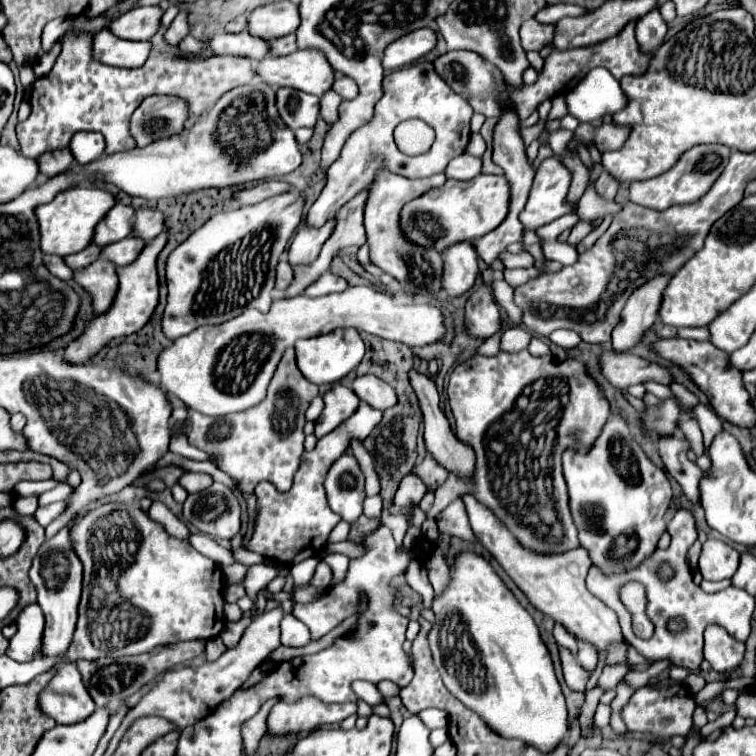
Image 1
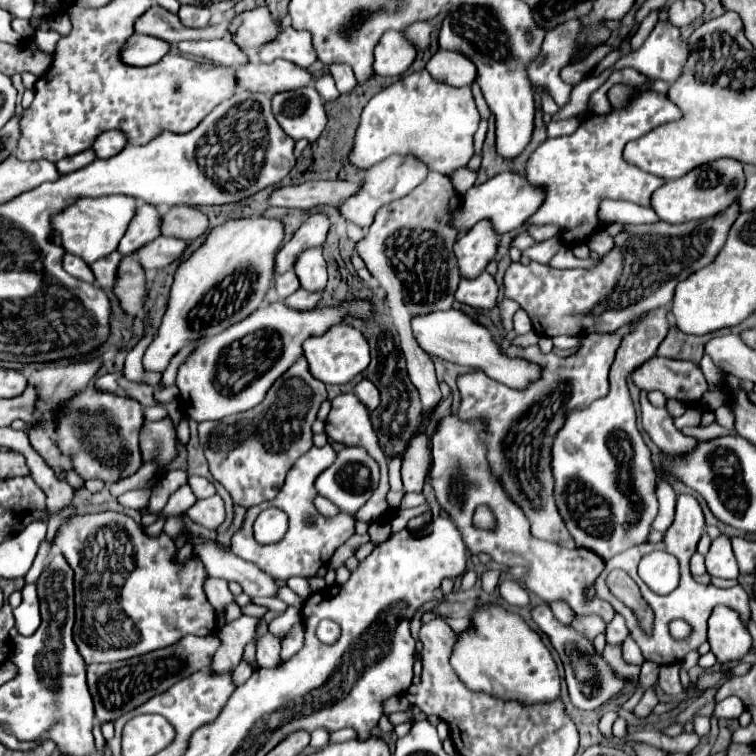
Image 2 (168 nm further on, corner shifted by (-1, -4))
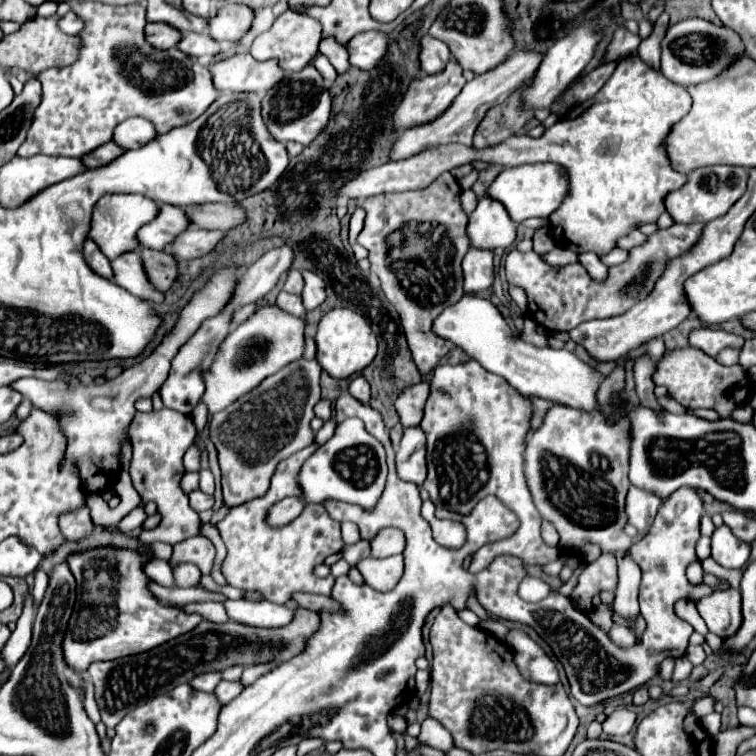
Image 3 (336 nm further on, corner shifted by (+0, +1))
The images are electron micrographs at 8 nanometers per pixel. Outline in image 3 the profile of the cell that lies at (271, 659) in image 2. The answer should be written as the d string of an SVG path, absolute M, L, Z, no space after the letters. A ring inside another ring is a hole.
M297 609L297 621L279 629L259 629L237 621L201 621L191 633L185 633L151 651L113 661L93 663L89 667L89 675L95 685L95 699L101 711L101 721L107 727L115 727L135 707L145 705L153 697L165 695L177 685L189 683L193 677L203 673L223 671L231 665L247 667L271 661L289 661L291 657L303 653L309 637L319 629L319 625L321 617L309 609Z

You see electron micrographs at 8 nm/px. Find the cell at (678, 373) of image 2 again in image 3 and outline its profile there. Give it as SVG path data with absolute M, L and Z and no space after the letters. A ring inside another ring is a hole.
M693 347L667 351L665 357L659 361L653 379L655 379L655 385L667 387L669 395L677 403L681 403L685 409L689 409L689 411L715 409L721 417L729 417L753 393L751 375L739 363L725 367L725 365L717 363L711 355L703 353L701 349L693 349ZM737 389L739 389L739 401L735 401Z

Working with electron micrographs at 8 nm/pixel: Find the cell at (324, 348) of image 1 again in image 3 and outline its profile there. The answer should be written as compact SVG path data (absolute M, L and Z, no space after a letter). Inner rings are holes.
M331 309L317 327L317 361L335 379L345 379L361 373L377 355L377 337L367 319L351 309Z

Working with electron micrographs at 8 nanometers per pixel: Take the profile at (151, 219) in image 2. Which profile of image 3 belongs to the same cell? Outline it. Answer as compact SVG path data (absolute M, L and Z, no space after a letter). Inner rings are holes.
M161 205L161 213L157 215L157 221L151 221L141 229L141 245L149 249L165 249L175 241L177 235L181 235L189 227L189 217L181 207L175 205Z

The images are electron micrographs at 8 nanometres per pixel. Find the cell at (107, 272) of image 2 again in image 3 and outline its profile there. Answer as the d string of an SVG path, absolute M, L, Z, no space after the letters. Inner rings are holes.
M123 253L121 257L117 257L117 261L111 261L115 277L113 281L125 289L129 289L133 295L141 297L141 299L149 299L153 303L161 303L163 301L163 291L159 291L157 287L153 287L153 283L149 281L141 255L139 253Z

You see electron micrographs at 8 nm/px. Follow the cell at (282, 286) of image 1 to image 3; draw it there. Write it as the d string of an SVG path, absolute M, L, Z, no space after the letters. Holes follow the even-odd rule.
M293 269L293 271L289 271L289 277L287 277L287 281L285 281L285 291L287 293L293 293L293 295L299 295L301 291L303 291L303 275L301 275L301 271L297 271L297 269Z

